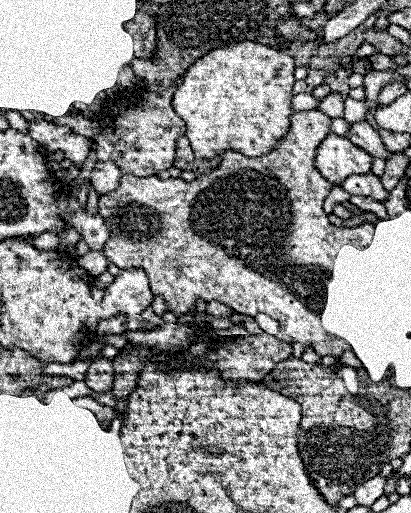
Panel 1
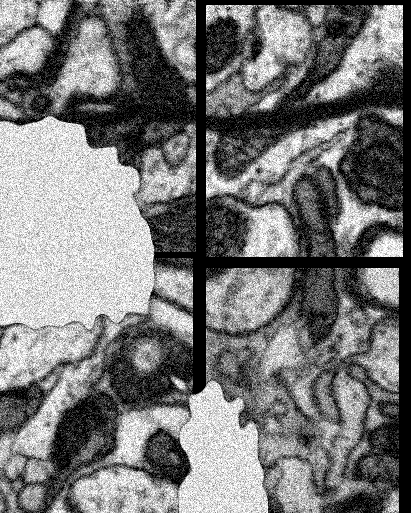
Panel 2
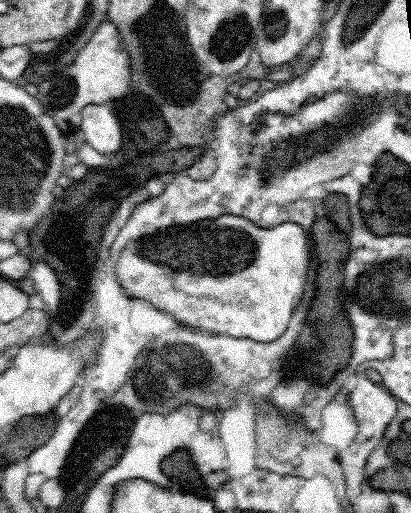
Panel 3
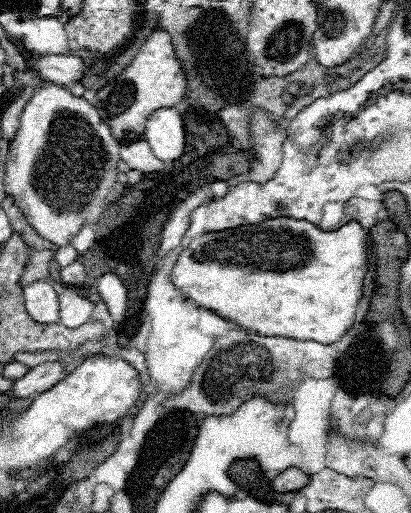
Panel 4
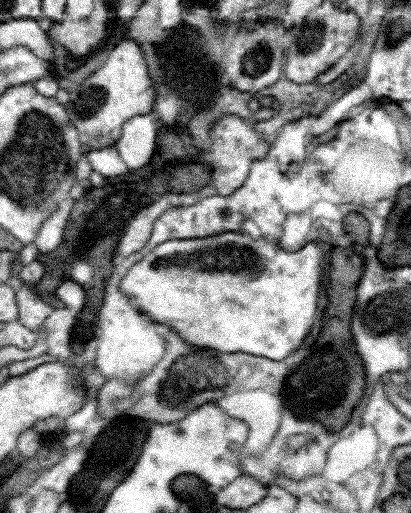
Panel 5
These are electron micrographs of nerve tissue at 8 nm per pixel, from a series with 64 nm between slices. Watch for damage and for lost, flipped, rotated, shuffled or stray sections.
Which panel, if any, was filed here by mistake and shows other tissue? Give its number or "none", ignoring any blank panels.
1

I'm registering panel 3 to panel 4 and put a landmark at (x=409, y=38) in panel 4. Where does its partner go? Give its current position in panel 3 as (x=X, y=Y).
(x=352, y=39)

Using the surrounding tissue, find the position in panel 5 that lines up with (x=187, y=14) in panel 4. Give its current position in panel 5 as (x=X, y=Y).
(x=163, y=24)

